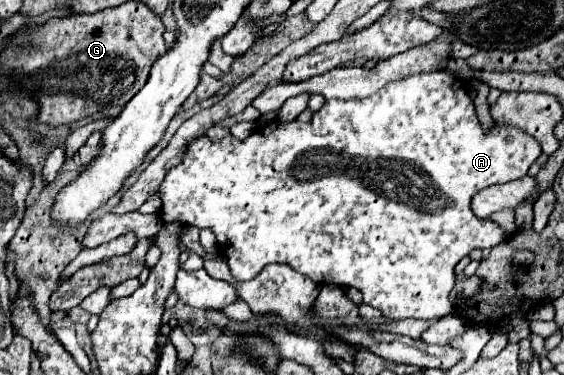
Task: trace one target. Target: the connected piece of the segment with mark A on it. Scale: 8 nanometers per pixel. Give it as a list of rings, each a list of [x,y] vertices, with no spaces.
[[[446,70],[436,72],[422,72],[408,78],[400,78],[396,82],[390,82],[376,94],[368,98],[354,98],[354,100],[326,100],[326,104],[314,112],[312,122],[268,122],[266,126],[260,126],[254,130],[246,140],[238,140],[232,134],[224,136],[222,140],[210,140],[208,136],[194,138],[186,146],[186,154],[182,162],[166,172],[164,182],[158,188],[158,196],[162,200],[160,218],[162,222],[180,222],[186,226],[196,226],[200,230],[210,228],[218,238],[218,248],[222,256],[226,258],[230,272],[238,282],[246,282],[254,278],[264,266],[272,262],[288,264],[300,274],[306,274],[318,284],[330,284],[330,286],[354,286],[362,292],[364,304],[374,306],[382,310],[382,314],[390,320],[434,320],[450,314],[454,310],[450,302],[450,292],[454,288],[454,266],[468,256],[476,248],[494,248],[502,240],[506,240],[506,232],[500,224],[492,220],[480,220],[470,210],[472,196],[492,184],[502,184],[510,180],[518,180],[526,176],[528,168],[534,164],[534,160],[542,154],[542,148],[536,138],[526,134],[524,130],[516,126],[500,126],[494,124],[490,130],[486,130],[474,110],[474,104],[466,92],[466,86],[458,82],[458,78],[452,78]]]

